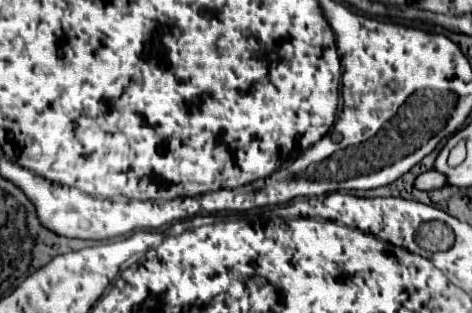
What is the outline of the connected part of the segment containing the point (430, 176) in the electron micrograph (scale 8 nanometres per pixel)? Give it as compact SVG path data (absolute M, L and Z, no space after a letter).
M426 171L426 173L418 175L414 181L414 187L420 191L432 191L432 189L440 189L444 185L446 185L446 179L442 177L442 173L436 173L436 171Z

